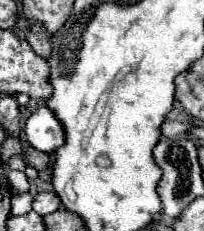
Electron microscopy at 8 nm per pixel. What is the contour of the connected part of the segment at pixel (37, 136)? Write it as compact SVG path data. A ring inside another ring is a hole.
M39 107L27 121L25 121L25 137L37 149L45 153L53 153L65 141L65 131L55 115L47 107Z

